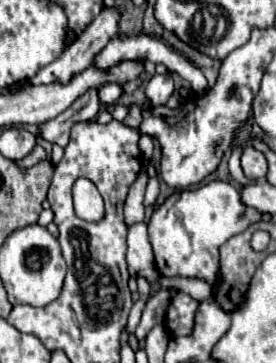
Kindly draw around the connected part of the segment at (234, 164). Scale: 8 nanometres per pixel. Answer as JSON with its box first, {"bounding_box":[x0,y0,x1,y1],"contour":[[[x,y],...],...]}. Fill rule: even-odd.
{"bounding_box":[228,145,254,184],"contour":[[[235,145],[231,150],[231,156],[228,161],[230,175],[234,181],[240,182],[240,184],[254,184],[252,180],[248,180],[248,178],[242,174],[242,168],[240,165],[241,154],[242,148]]]}

